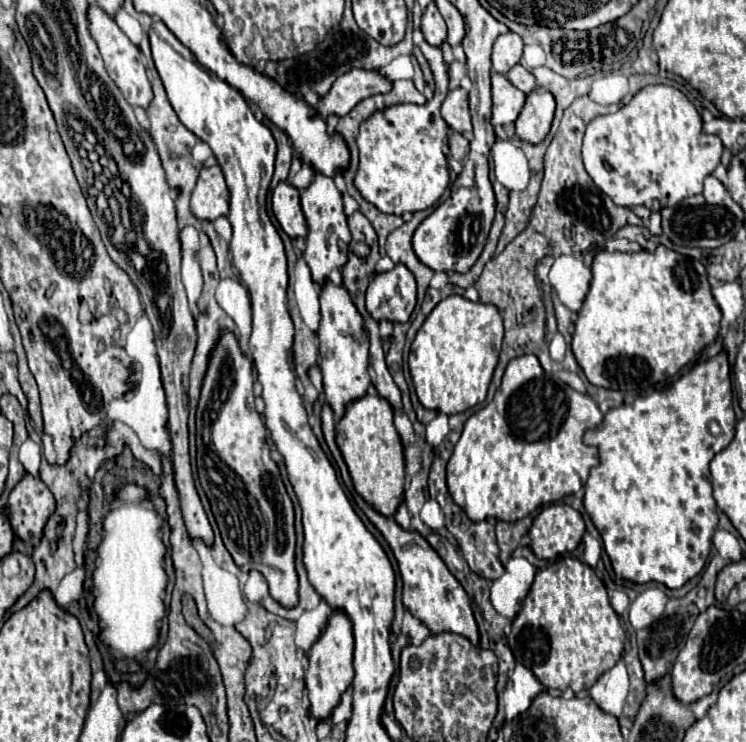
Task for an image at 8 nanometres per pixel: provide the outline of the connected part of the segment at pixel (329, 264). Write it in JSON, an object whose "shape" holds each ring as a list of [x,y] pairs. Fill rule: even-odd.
{"shape":[[[316,174],[312,184],[302,194],[302,212],[308,222],[308,236],[306,236],[306,248],[304,248],[304,260],[312,272],[312,280],[316,284],[324,284],[332,270],[340,270],[346,264],[346,250],[350,244],[350,230],[346,224],[346,214],[342,208],[342,194],[334,186],[334,180]]]}

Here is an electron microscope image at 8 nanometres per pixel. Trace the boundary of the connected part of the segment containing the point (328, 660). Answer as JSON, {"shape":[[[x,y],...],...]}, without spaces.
{"shape":[[[334,610],[326,630],[318,638],[318,642],[308,652],[308,670],[306,670],[306,688],[310,698],[310,714],[316,720],[328,718],[334,706],[340,702],[346,688],[352,684],[354,668],[352,668],[352,650],[354,650],[354,636],[352,624],[342,610]]]}

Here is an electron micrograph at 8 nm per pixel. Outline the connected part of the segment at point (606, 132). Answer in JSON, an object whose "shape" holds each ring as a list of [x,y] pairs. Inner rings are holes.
{"shape":[[[646,86],[614,114],[594,118],[584,134],[582,158],[594,184],[618,206],[644,204],[654,212],[702,192],[702,182],[720,164],[722,142],[702,134],[702,118],[674,86]]]}

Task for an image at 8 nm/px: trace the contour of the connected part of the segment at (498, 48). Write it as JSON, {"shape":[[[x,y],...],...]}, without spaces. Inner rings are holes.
{"shape":[[[506,32],[506,34],[500,34],[494,42],[494,48],[492,48],[492,66],[498,74],[506,74],[514,64],[520,62],[522,58],[522,48],[524,48],[524,42],[518,34],[514,32]]]}

